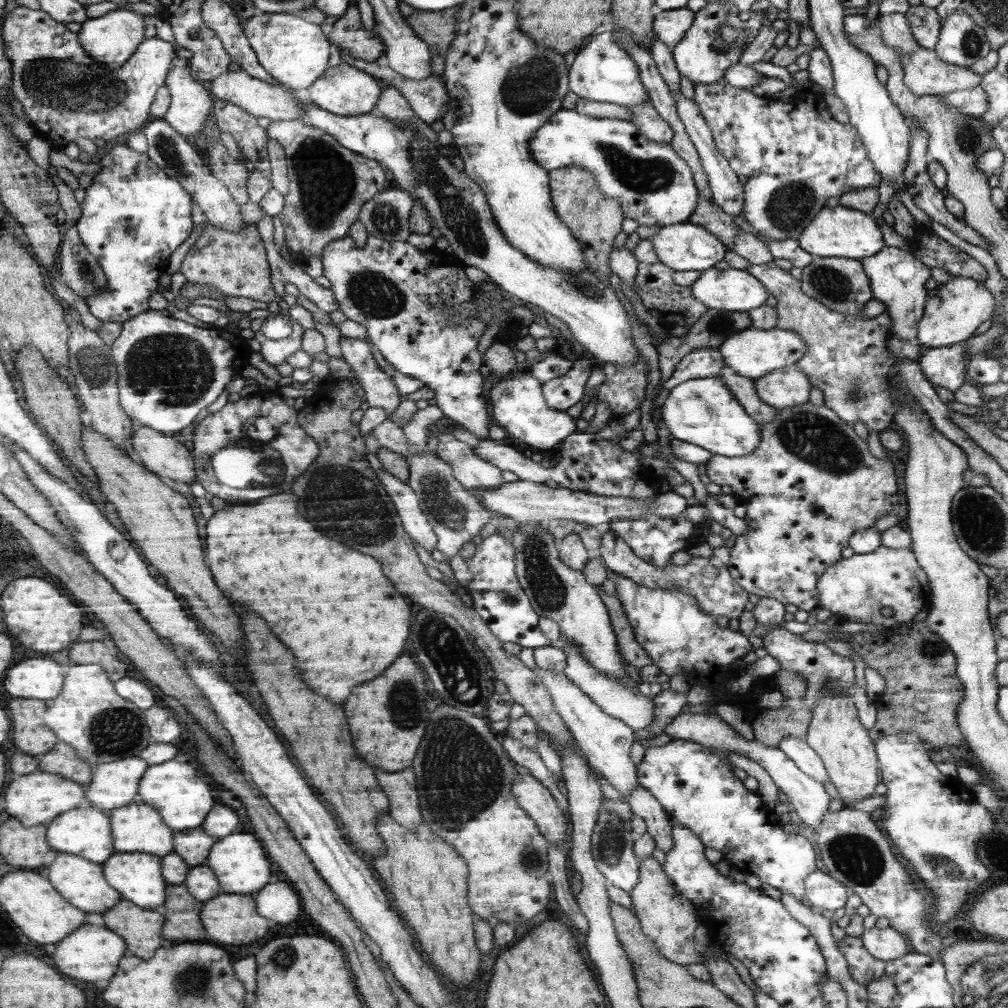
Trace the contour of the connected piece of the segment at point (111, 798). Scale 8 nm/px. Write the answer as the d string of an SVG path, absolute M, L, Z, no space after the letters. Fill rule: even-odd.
M140 756L93 765L93 780L85 787L92 806L112 810L140 802L140 784L149 766Z

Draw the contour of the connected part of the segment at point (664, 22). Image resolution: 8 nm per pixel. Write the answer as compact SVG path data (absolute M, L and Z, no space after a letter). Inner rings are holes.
M687 7L656 13L655 36L670 49L682 42L694 22L694 12Z

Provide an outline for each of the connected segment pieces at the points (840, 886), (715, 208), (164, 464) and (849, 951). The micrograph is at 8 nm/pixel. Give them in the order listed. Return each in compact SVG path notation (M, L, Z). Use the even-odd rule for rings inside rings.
M816 869L807 876L805 889L807 890L807 903L810 903L816 911L826 914L838 908L844 908L850 893L847 885L836 880L831 873L820 871L820 869Z
M701 194L700 199L697 200L697 210L686 221L707 228L725 245L734 242L735 236L741 232L741 228L734 223L733 216L726 214L716 203L712 200L706 200Z
M140 425L134 429L131 443L133 452L153 473L172 477L172 480L188 485L198 481L192 454L182 442L174 440L172 435Z
M846 935L837 942L837 945L843 952L850 968L852 979L856 983L866 987L886 975L886 961L872 956L864 946L861 937Z

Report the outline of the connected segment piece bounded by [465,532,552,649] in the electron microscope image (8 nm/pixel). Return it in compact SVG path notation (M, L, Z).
M497 532L476 547L474 556L466 560L473 581L466 586L472 595L474 610L486 621L488 628L503 642L516 642L524 648L550 646L552 640L538 628L539 614L532 608L530 597L524 592L515 572L516 550L510 539Z

